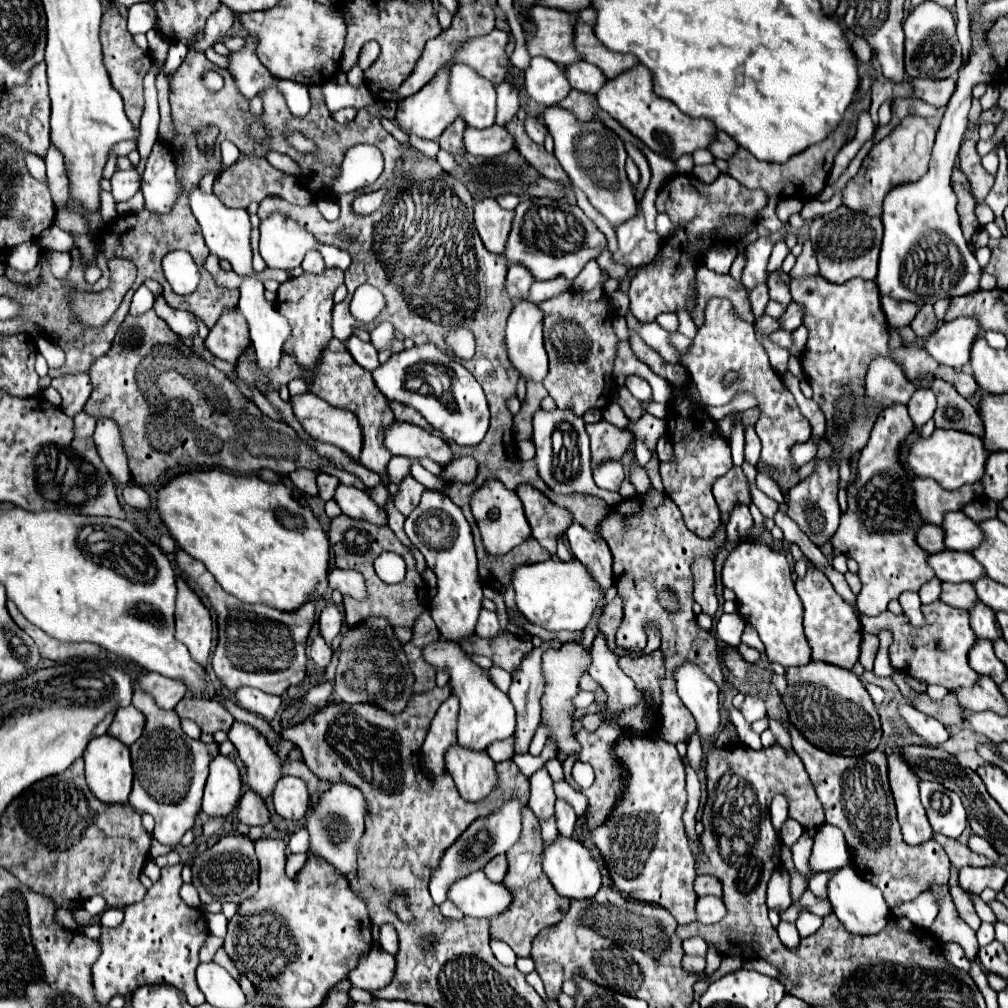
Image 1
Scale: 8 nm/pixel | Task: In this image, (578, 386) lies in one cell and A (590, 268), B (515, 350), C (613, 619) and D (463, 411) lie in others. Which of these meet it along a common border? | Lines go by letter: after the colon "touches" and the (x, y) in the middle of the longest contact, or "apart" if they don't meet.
A: touches (584, 290)
B: touches (542, 330)
C: apart
D: apart

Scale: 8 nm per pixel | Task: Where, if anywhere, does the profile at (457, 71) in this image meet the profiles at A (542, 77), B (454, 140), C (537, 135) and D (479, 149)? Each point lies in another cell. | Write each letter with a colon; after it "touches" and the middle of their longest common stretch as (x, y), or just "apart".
A: apart
B: touches (463, 121)
C: apart
D: touches (480, 129)

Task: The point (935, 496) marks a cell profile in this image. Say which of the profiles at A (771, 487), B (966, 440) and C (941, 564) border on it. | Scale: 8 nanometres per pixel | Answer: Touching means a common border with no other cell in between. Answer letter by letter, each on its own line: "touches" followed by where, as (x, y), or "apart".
A: apart
B: touches (943, 487)
C: apart

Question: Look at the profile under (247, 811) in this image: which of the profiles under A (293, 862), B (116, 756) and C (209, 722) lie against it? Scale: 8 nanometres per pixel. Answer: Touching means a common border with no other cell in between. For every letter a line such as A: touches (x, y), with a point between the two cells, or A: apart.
A: apart
B: apart
C: apart

